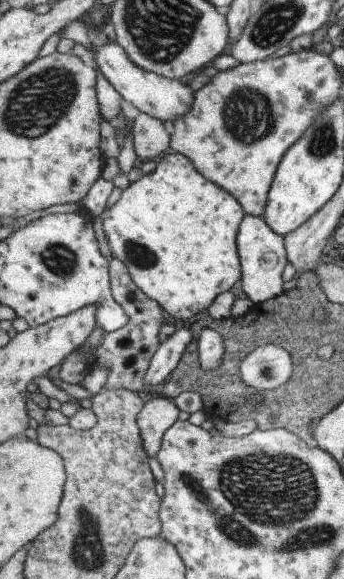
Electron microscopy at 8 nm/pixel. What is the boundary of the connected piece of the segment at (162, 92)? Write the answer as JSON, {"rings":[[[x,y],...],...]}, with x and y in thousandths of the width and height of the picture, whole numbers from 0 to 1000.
{"rings":[[[308,69],[294,83],[270,90],[285,121],[349,162],[372,187],[392,188],[401,195],[448,200],[488,216],[555,193],[555,183],[567,176],[567,155],[549,149],[547,142],[480,135],[416,121],[375,100],[369,86],[337,69],[328,74],[323,69]]]}

